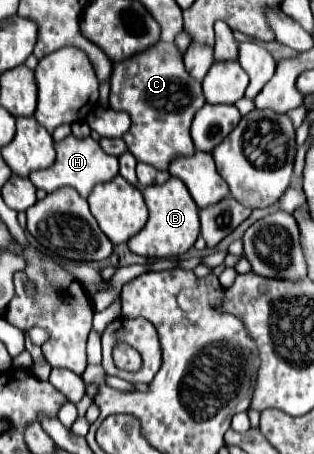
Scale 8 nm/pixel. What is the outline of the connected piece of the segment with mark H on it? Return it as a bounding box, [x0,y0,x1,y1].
[30,135,118,199]

